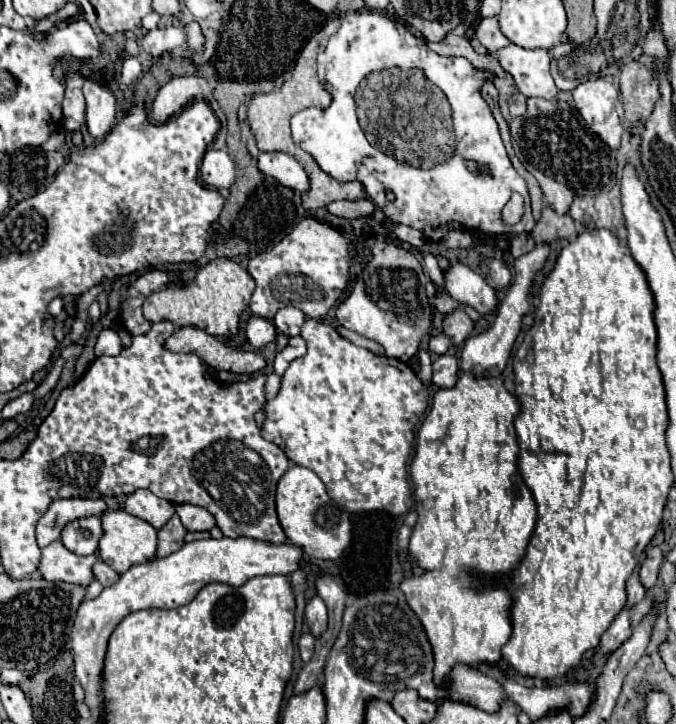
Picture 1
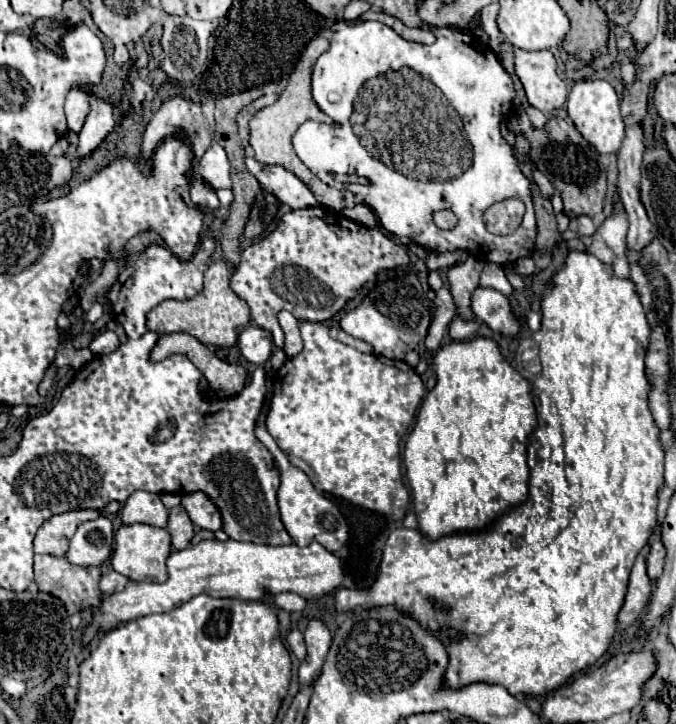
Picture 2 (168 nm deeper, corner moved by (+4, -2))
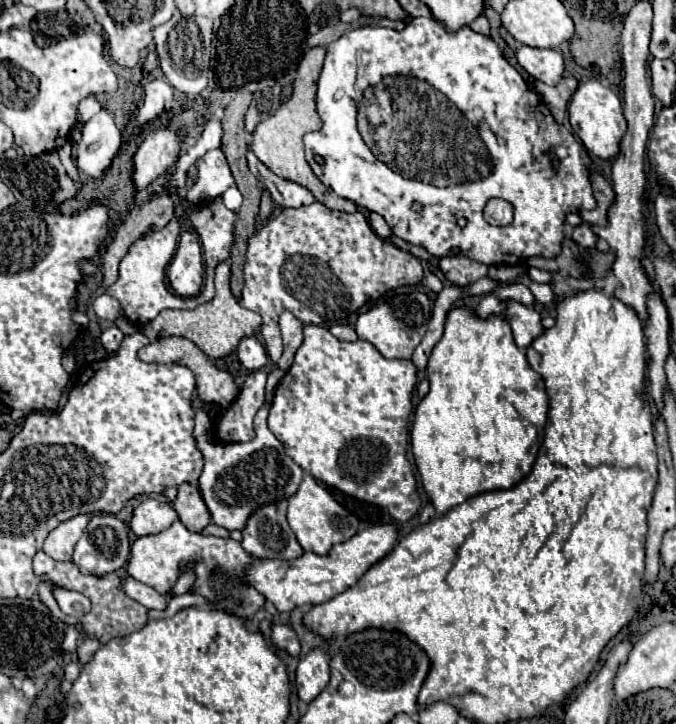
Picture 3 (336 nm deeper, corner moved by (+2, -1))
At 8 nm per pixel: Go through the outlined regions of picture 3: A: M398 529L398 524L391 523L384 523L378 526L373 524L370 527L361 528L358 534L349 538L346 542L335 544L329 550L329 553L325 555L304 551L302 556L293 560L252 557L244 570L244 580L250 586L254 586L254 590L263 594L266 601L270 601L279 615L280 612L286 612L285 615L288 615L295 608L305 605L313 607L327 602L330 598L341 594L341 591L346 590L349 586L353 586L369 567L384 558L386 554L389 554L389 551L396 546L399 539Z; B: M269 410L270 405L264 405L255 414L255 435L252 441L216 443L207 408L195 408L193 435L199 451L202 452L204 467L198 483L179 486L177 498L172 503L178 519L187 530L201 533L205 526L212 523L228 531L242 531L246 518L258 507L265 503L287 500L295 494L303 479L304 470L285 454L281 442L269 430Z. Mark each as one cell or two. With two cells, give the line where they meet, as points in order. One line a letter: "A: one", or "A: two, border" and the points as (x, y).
A: one
B: two, border (196, 484), (197, 491), (206, 506), (211, 522)

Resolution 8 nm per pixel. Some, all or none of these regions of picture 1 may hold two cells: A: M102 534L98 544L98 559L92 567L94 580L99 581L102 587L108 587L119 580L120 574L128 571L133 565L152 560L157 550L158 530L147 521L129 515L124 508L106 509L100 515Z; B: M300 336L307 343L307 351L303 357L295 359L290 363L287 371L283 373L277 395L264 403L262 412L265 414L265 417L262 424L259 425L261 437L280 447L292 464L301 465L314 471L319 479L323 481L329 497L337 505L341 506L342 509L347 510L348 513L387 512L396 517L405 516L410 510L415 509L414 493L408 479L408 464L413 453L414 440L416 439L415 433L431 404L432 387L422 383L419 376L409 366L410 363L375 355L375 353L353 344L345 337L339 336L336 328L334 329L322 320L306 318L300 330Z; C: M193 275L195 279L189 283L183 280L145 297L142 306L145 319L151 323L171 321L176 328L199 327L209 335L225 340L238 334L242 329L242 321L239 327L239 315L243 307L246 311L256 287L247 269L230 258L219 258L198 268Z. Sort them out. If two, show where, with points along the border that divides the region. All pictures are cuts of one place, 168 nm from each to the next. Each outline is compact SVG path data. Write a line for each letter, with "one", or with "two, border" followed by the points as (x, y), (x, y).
A: two, border (98, 558), (101, 558), (119, 574)
B: one
C: one

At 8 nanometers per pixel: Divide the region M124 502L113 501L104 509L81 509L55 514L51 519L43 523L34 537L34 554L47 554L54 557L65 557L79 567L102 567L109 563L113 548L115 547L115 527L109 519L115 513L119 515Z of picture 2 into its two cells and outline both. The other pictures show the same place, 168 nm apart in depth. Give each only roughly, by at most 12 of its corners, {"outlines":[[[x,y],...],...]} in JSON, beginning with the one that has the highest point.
{"outlines":[[[124,502],[104,509],[55,514],[34,537],[34,554],[65,557],[77,527],[100,515],[119,515]],[[109,515],[77,527],[65,558],[102,567],[115,547]]]}

